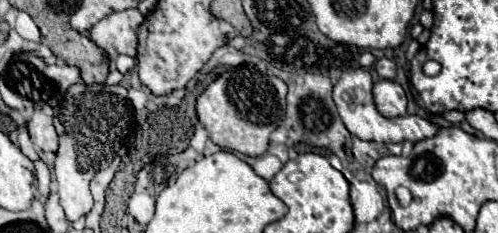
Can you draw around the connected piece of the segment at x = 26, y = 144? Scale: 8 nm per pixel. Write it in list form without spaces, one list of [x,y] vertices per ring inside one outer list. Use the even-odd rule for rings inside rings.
[[[27,129],[19,131],[19,149],[21,149],[31,161],[37,161],[37,159],[39,159],[39,155],[35,153],[35,147],[33,147],[33,143],[31,143],[31,139],[29,139]],[[21,135],[23,135],[23,139],[21,139]]]

